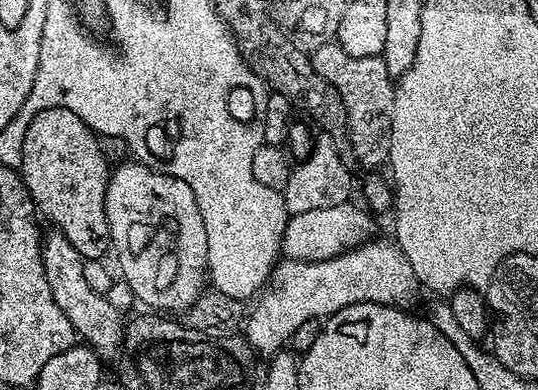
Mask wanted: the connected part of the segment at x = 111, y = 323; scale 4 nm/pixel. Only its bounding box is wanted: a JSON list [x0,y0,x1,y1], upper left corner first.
[42,231,124,358]

